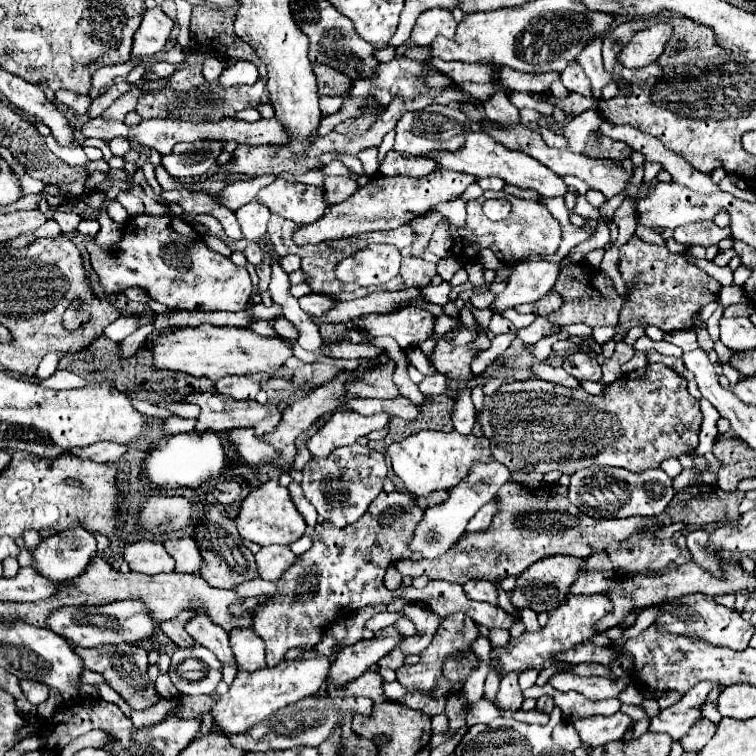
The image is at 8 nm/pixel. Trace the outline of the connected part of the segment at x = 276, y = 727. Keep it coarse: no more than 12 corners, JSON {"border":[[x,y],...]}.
{"border":[[300,699],[226,735],[242,751],[320,745],[370,699]]}

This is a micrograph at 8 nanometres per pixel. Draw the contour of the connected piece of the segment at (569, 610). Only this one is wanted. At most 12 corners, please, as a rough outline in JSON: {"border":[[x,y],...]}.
{"border":[[606,593],[568,595],[538,633],[500,649],[500,675],[542,669],[596,637]]}

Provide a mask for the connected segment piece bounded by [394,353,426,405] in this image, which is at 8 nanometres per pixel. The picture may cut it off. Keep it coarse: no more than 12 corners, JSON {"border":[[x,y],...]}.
{"border":[[396,355],[394,381],[404,397],[422,405],[426,395],[410,381],[406,361]]}

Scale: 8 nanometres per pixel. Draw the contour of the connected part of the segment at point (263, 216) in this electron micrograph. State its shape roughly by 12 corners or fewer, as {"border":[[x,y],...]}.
{"border":[[260,201],[236,211],[242,235],[250,241],[266,233],[272,213]]}

